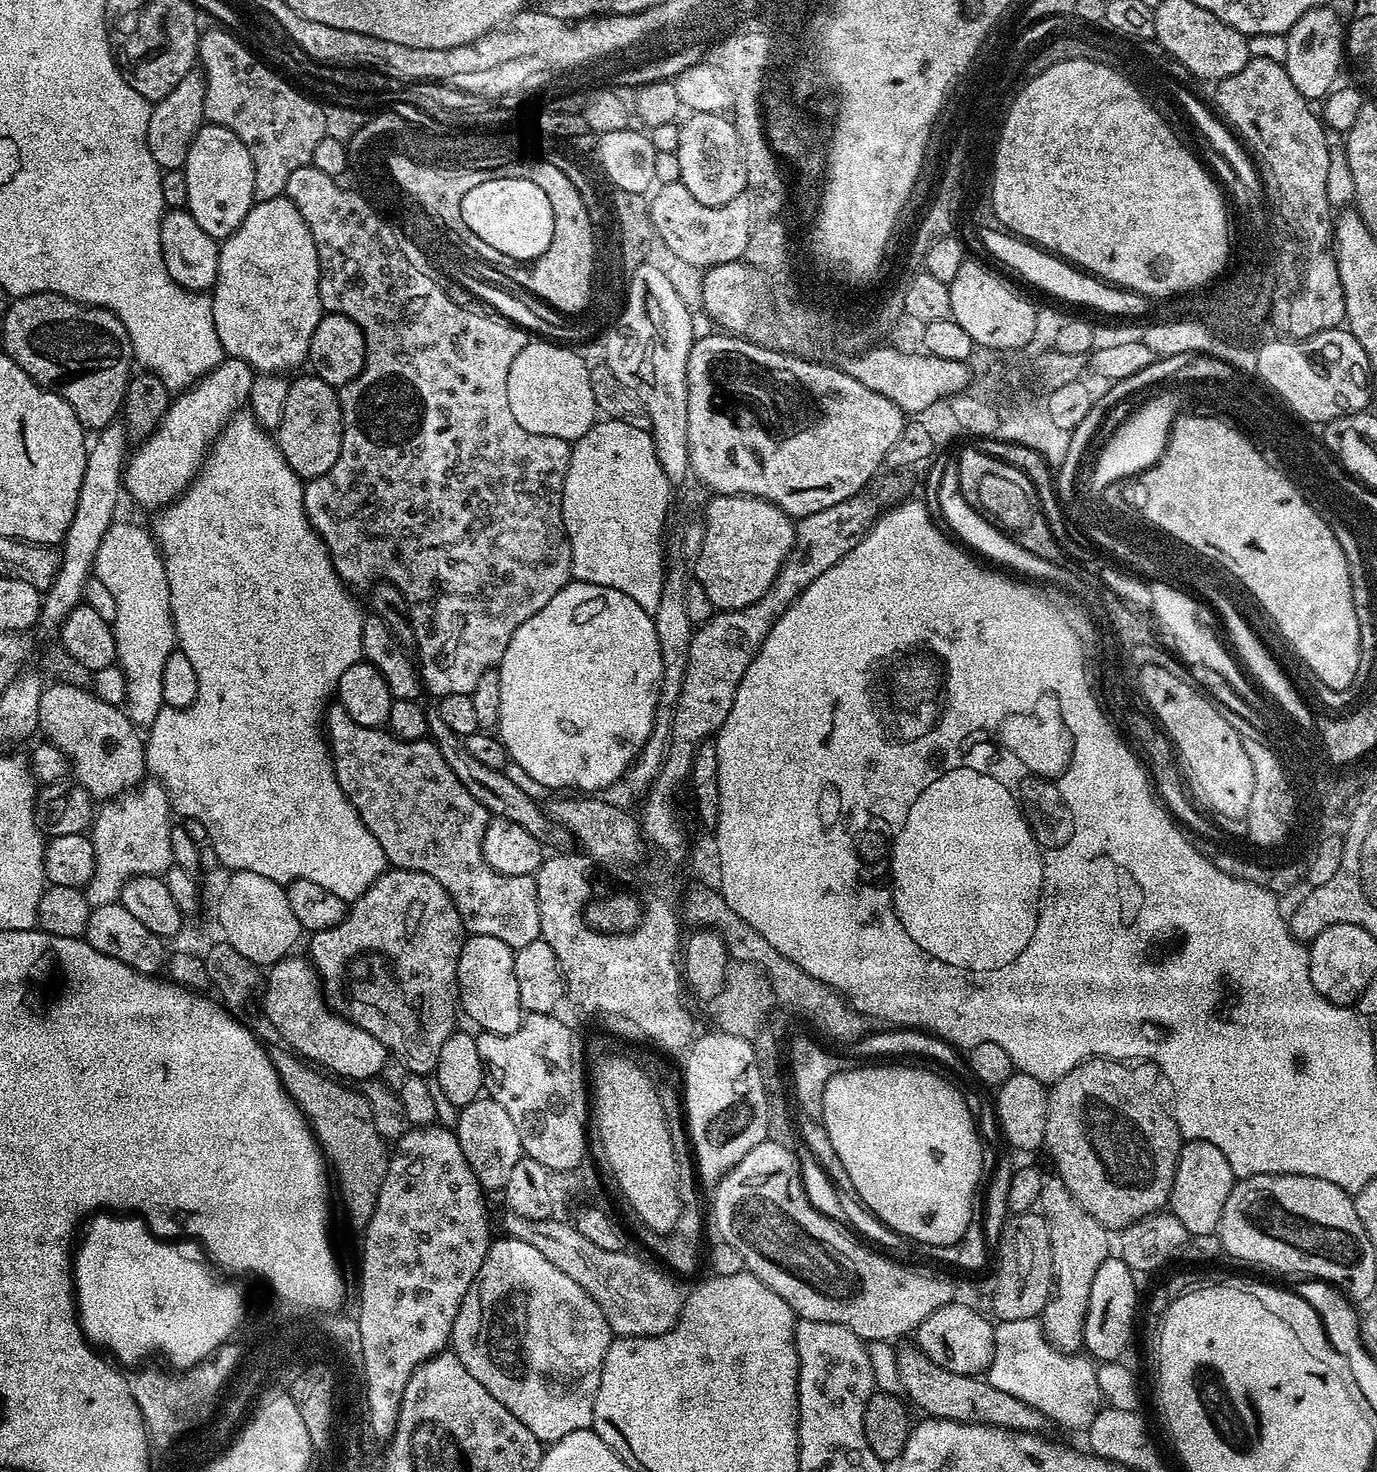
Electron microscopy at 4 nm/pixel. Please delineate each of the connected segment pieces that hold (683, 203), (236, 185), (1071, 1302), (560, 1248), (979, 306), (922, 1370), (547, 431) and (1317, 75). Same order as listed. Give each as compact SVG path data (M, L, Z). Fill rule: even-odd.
M678 183L661 184L651 196L646 215L651 231L660 235L666 246L670 246L670 250L690 266L707 270L743 257L752 220L749 199L744 195L730 198L726 206L702 206L702 202L698 202L684 184Z
M205 123L188 147L183 169L186 174L187 212L216 241L223 240L246 218L254 203L254 162L250 150L226 126Z
M1052 1174L1042 1186L1038 1211L1050 1230L1050 1254L1052 1255L1052 1297L1042 1313L1044 1337L1063 1352L1075 1353L1084 1342L1084 1319L1090 1302L1090 1286L1098 1266L1109 1256L1109 1229L1098 1222L1070 1194L1059 1176Z
M505 1211L504 1228L511 1239L518 1242L527 1242L529 1246L534 1246L534 1250L539 1250L553 1266L558 1266L562 1274L566 1274L573 1282L578 1282L594 1302L598 1302L598 1310L606 1314L606 1322L610 1330L617 1337L622 1336L661 1336L671 1330L676 1325L676 1320L680 1317L680 1305L682 1303L682 1292L676 1289L677 1281L671 1275L663 1276L652 1264L647 1264L644 1260L639 1260L636 1256L631 1256L628 1250L619 1252L618 1250L601 1250L599 1246L594 1246L594 1242L588 1241L582 1234L578 1234L575 1223L559 1218L551 1220L531 1220L522 1218L518 1214Z
M965 258L962 266L958 266L958 274L954 274L947 286L950 290L951 319L956 320L966 334L970 334L973 345L997 353L1011 353L1026 348L1033 337L1038 308L1006 277L999 276L994 269L972 258Z
M909 1346L909 1348L897 1347L896 1356L900 1387L904 1394L905 1392L908 1394L907 1399L913 1405L916 1403L924 1411L923 1415L925 1417L938 1420L953 1420L963 1424L993 1424L995 1428L1008 1428L1011 1432L1034 1432L1040 1434L1045 1431L1046 1419L1038 1409L1027 1405L1026 1402L1022 1402L1019 1398L1014 1398L1012 1394L1006 1394L1005 1391L995 1389L994 1386L988 1384L987 1379L980 1376L954 1374L950 1370L930 1362L930 1358L926 1358L924 1351L915 1346Z
M544 338L530 340L510 364L506 396L510 414L522 430L575 442L597 423L598 409L590 383L590 366L568 347Z
M1331 6L1315 8L1298 22L1286 34L1286 58L1284 69L1290 74L1290 82L1309 102L1323 101L1332 91L1340 76L1340 67L1346 64L1346 24Z

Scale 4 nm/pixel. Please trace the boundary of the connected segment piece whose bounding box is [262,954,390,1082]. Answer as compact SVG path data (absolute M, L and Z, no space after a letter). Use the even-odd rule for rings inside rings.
M289 954L267 969L262 1007L269 1025L278 1030L281 1041L297 1057L345 1081L361 1082L379 1077L390 1055L388 1049L374 1038L374 1034L366 1034L366 1030L348 1023L328 1007L311 959L296 955Z

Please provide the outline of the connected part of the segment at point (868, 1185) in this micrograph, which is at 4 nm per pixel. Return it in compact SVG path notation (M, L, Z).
M894 1062L889 1068L883 1068L880 1072L848 1072L848 1076L836 1076L836 1080L832 1080L832 1084L828 1084L827 1094L822 1094L824 1116L828 1116L828 1132L832 1132L832 1142L837 1144L841 1155L850 1162L850 1170L853 1173L853 1180L856 1180L856 1188L860 1188L860 1196L864 1196L864 1200L868 1200L868 1204L872 1204L872 1208L876 1208L876 1212L880 1212L880 1216L884 1216L884 1220L888 1220L888 1224L896 1224L896 1228L900 1228L900 1232L908 1232L908 1236L920 1236L920 1240L932 1240L932 1246L949 1246L950 1242L959 1236L963 1223L968 1219L968 1204L972 1200L972 1184L976 1184L976 1179L982 1174L982 1137L976 1133L976 1120L972 1117L972 1112L968 1109L963 1094L950 1081L943 1080L938 1073L931 1072L928 1068L907 1068L906 1065L900 1063L902 1062Z

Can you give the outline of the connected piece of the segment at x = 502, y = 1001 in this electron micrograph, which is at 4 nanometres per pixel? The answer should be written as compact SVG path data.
M469 935L464 941L456 975L458 1004L463 1015L465 1012L477 1024L480 1032L503 1036L512 1034L526 1015L518 998L518 978L514 975L515 957L514 949L498 938Z

